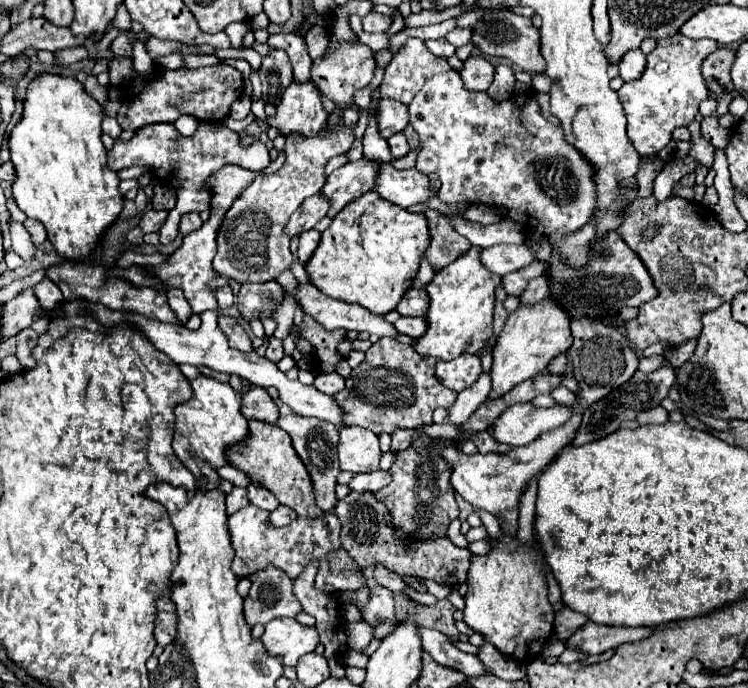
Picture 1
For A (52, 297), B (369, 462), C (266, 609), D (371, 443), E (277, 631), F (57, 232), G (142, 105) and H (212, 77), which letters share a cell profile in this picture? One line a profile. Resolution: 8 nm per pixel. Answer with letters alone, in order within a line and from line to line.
A
B D
C
E
F
G H

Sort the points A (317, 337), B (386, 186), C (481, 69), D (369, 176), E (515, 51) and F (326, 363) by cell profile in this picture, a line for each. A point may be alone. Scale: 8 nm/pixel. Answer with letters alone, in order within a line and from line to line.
A F
B
C
D
E

